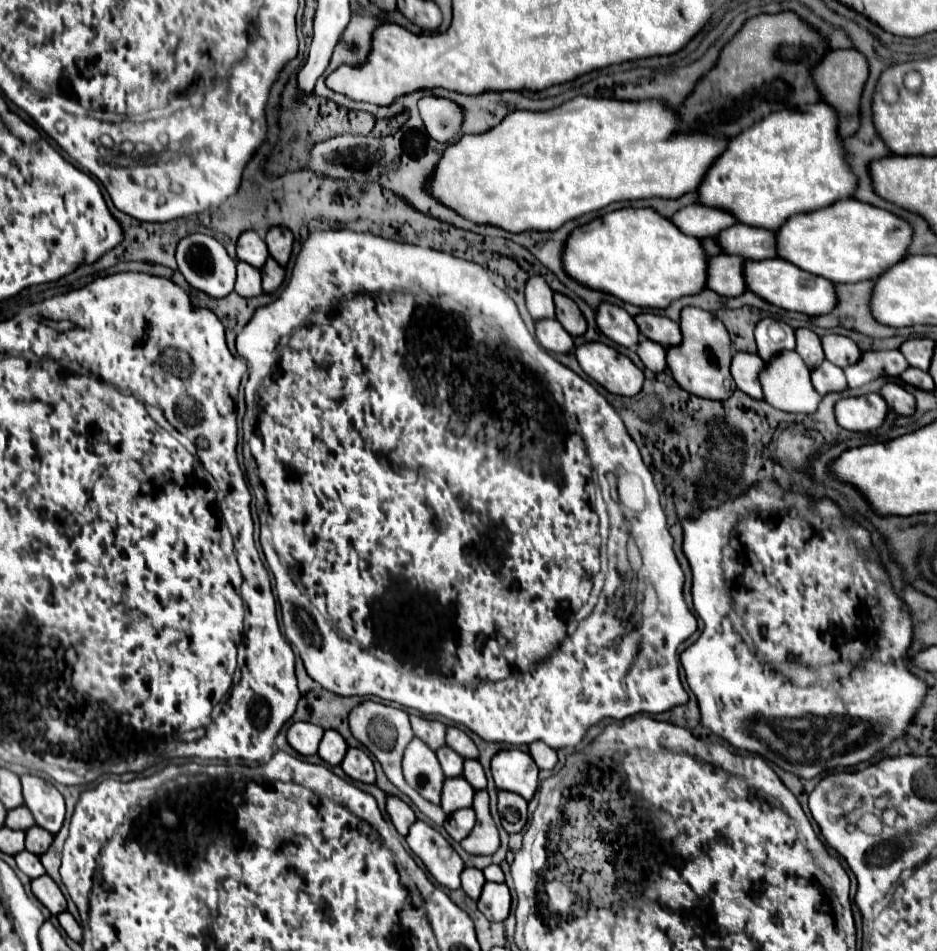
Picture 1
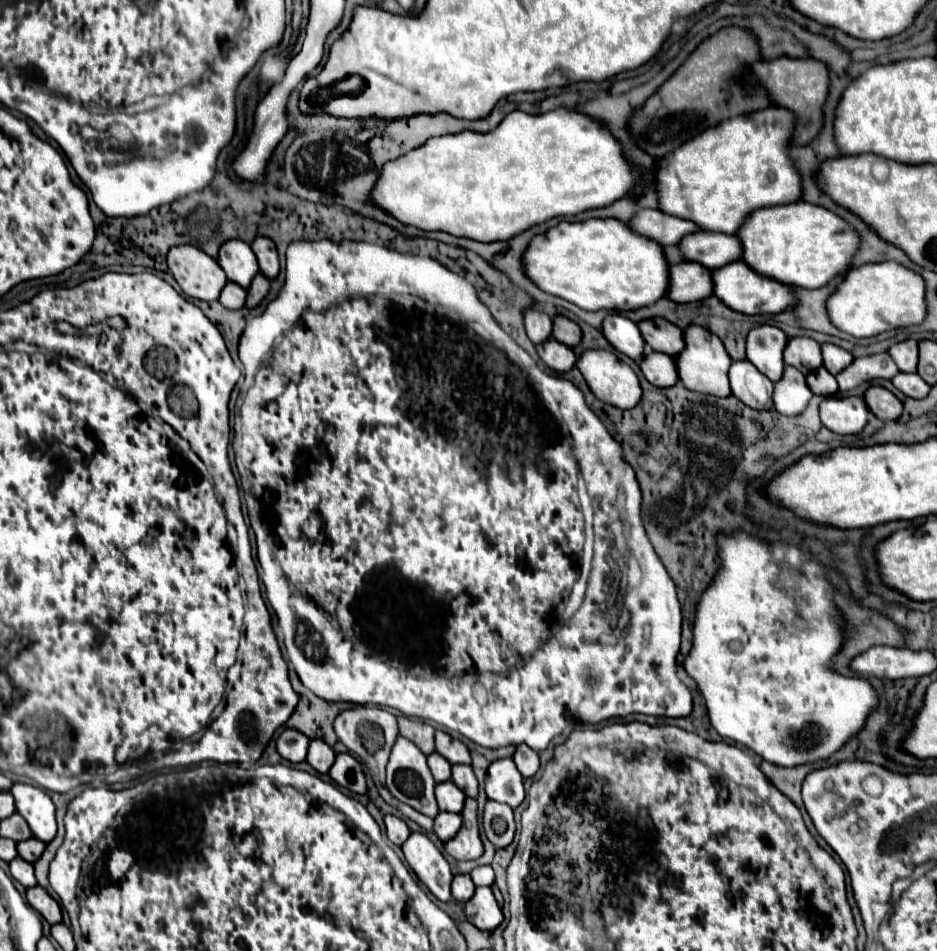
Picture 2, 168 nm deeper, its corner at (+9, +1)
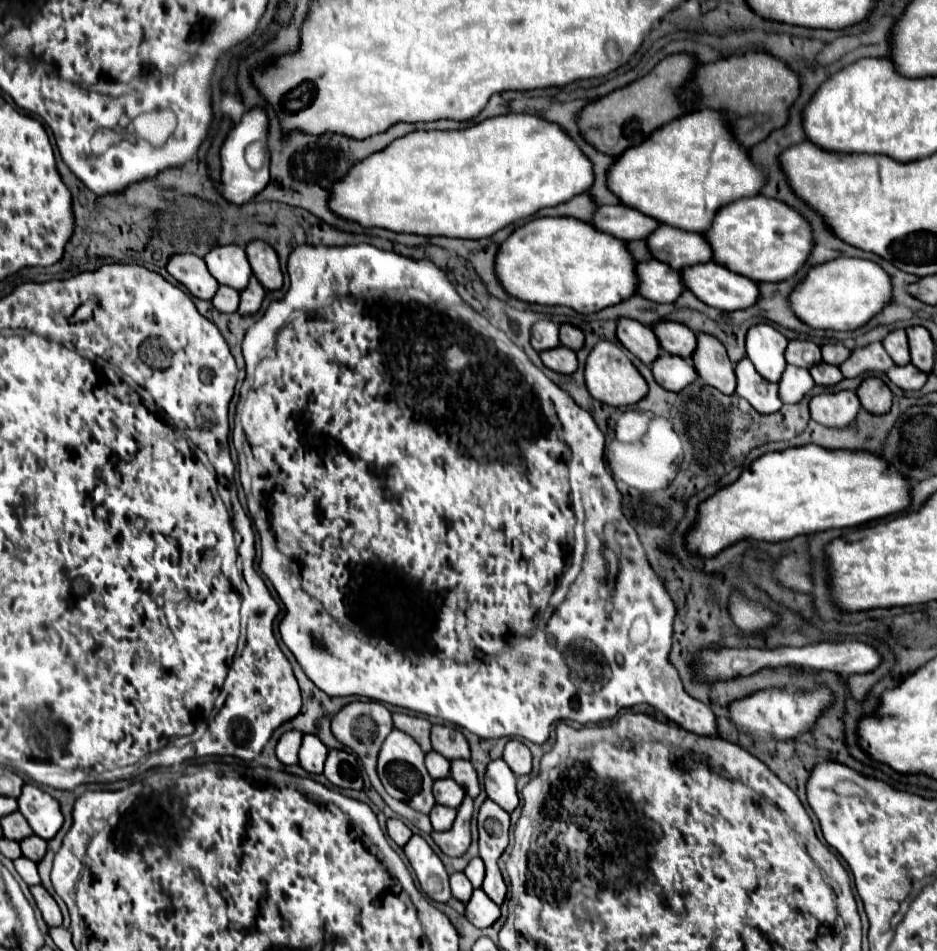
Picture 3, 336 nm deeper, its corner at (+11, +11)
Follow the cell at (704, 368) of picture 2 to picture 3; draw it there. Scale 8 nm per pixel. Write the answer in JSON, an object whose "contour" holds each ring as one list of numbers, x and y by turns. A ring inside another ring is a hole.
{"contour":[[698,335,696,355,692,357,694,367,704,383,716,387,724,395,736,393,736,375,732,361,726,355,724,345,712,335]]}

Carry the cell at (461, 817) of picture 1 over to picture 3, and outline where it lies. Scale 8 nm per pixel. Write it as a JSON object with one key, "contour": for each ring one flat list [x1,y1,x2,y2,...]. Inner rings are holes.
{"contour":[[436,805,430,811,430,821,432,821,434,831,446,831,446,829,450,829,452,823,454,823,454,817,456,817,456,809,452,809,452,807]]}

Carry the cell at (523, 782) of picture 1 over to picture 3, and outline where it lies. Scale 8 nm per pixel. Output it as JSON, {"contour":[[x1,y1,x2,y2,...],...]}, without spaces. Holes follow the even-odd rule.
{"contour":[[496,759,488,765,486,777,484,777,486,793,488,797,504,807,504,811,512,813,518,807,518,795,516,795,516,777,512,775,510,767,502,761]]}

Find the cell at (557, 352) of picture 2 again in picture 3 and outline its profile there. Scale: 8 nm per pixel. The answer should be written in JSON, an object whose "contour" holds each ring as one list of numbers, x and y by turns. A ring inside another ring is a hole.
{"contour":[[556,347,552,351,544,351,540,353,542,357,542,363,556,371,556,373,562,373,562,375,572,375,576,369,578,369,578,359,576,359,576,353,574,351,568,351,566,347]]}

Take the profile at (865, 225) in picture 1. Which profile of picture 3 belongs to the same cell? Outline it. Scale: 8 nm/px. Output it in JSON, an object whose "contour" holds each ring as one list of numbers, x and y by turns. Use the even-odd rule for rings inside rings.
{"contour":[[762,195,738,199,736,203,722,207,704,237,712,247,714,263,724,265,738,275,746,275,756,283,788,279,806,263,812,251,812,231,808,221,788,205]]}

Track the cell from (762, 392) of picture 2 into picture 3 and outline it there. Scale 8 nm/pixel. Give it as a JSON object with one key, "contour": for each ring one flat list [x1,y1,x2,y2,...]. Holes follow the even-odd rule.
{"contour":[[748,359,736,363,736,377,738,377,736,393,744,397,758,413,770,415,782,407,782,401,778,397,778,385,768,383,764,377,760,377,760,373]]}

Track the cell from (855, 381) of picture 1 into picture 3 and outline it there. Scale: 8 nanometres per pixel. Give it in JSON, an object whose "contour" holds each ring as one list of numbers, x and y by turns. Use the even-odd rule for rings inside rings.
{"contour":[[870,343,866,347,854,349,852,355,840,365,840,371,846,379,852,379,852,377,858,377,868,371,886,373,892,365,894,365,894,361,884,351,882,343]]}

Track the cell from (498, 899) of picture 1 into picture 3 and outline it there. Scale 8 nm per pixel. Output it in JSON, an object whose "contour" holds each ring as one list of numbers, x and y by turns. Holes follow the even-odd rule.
{"contour":[[476,889,466,905,466,919,474,927,482,929,482,927,490,927,498,917,500,917,500,907,494,905,492,899,488,899,488,895,484,895,482,889]]}

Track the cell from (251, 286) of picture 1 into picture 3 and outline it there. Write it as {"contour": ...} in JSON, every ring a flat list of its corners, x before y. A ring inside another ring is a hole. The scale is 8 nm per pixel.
{"contour":[[220,285,218,291,216,291,216,295,212,297,212,305,220,313,234,313,238,309,238,299,240,299,238,291]]}

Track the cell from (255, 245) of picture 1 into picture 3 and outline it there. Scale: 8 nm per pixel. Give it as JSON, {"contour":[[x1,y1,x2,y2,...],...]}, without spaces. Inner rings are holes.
{"contour":[[236,245,214,247,204,257,204,261,208,265,208,271,220,285,228,285,236,291,246,289,252,269,246,259,246,251,242,247,236,247]]}

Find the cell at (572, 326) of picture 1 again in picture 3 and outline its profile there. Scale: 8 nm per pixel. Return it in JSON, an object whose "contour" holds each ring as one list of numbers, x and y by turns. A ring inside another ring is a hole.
{"contour":[[560,325,560,343,572,351,580,351,584,345,584,333,574,325]]}

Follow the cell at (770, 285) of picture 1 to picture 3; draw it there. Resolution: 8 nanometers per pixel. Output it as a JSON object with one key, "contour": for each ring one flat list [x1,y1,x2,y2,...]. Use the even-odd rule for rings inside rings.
{"contour":[[714,261,680,269,684,289,694,293,708,307,724,313,748,309,756,301,756,283,732,273]]}

